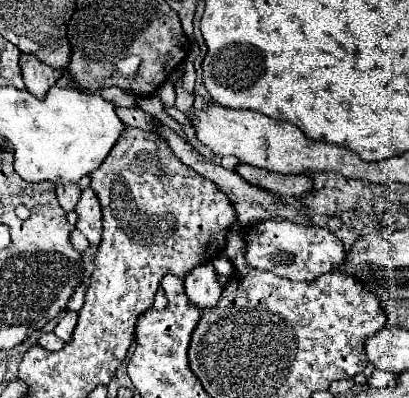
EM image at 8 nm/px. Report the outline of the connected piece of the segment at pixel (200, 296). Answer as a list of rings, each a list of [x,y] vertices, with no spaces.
[[[204,263],[204,265],[194,267],[186,275],[184,285],[186,285],[186,297],[198,309],[210,309],[210,307],[218,305],[222,289],[218,285],[218,275],[216,275],[212,263]]]

